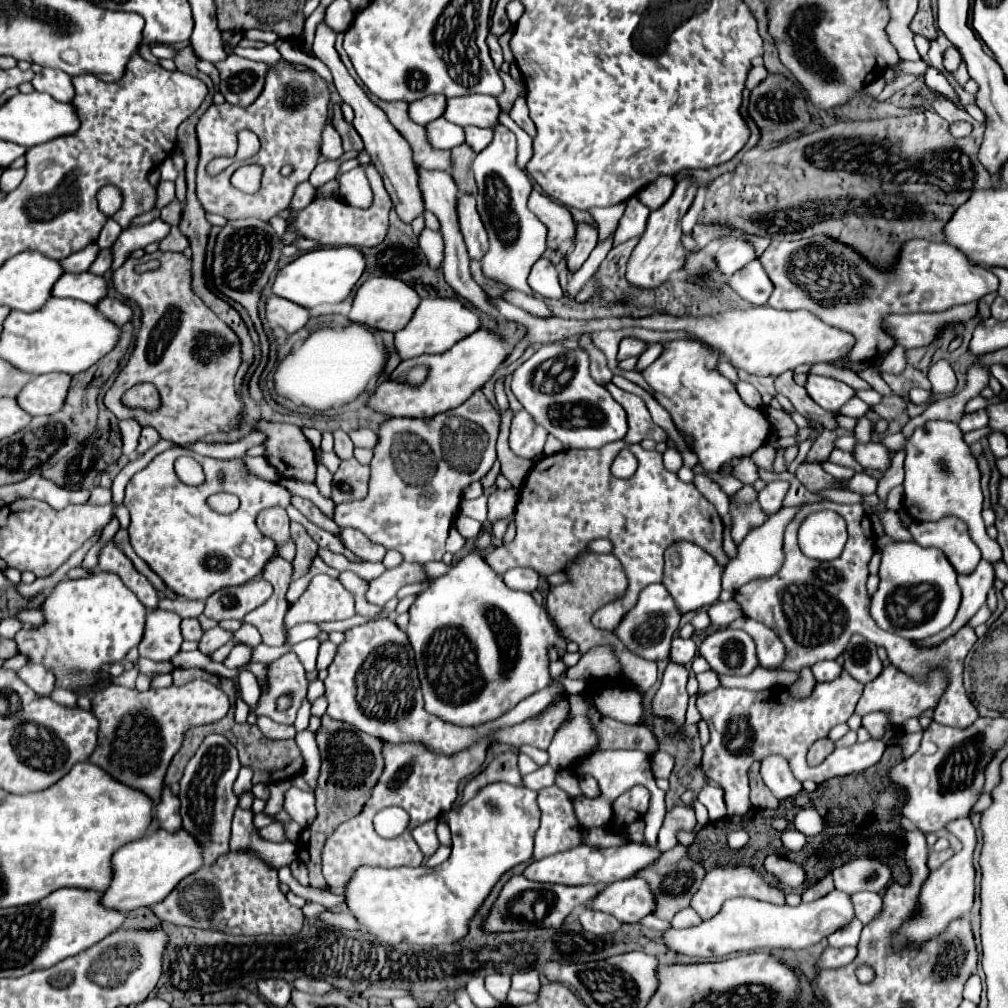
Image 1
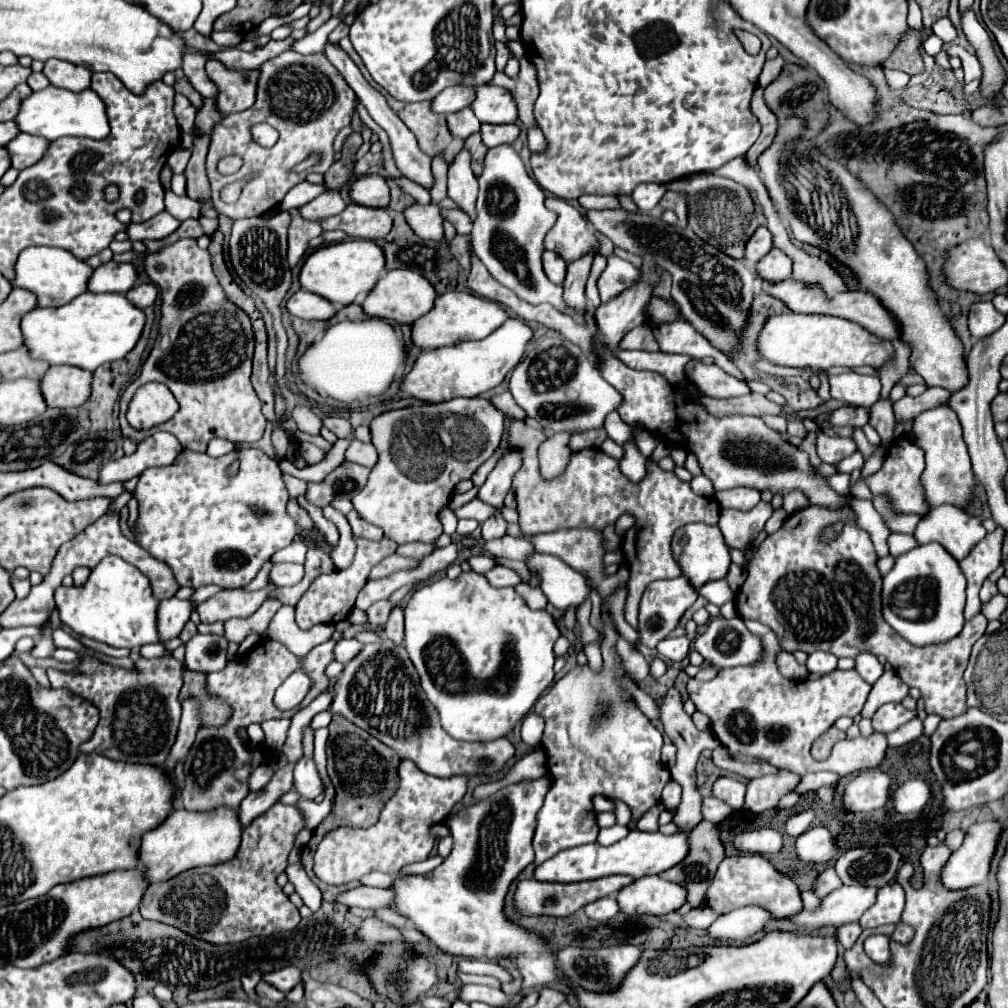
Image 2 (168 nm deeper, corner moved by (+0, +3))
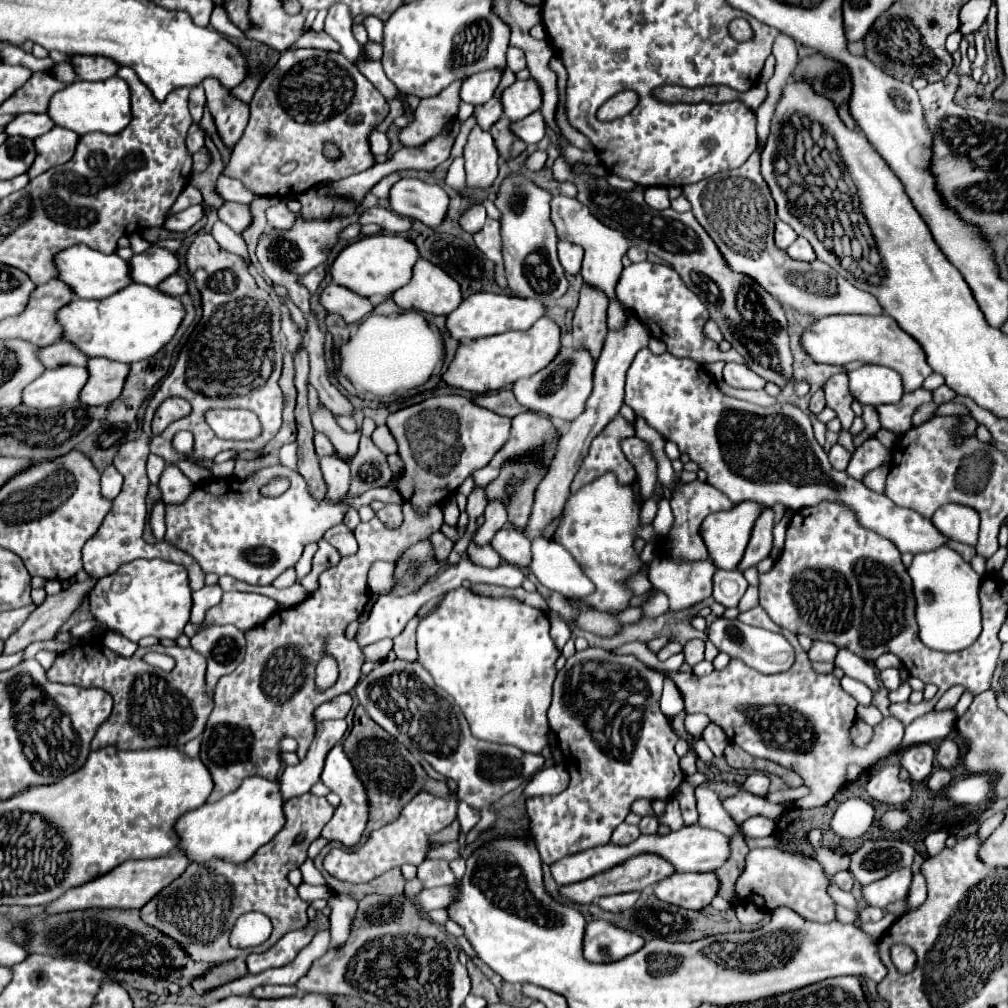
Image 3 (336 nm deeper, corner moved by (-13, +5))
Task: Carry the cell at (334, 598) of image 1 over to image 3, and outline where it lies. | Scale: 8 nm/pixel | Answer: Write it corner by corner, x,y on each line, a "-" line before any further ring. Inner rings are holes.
405,504
405,520
397,530
389,530
385,528
377,518
369,520
369,522
361,522
355,528
355,538
359,542
359,552
349,556
349,558
341,558
341,562
329,570
325,570
319,576
319,588
307,596
301,604
293,606
293,608
285,608
285,610
277,610
267,622
263,622
261,626
245,632
247,638
247,652
243,662
235,668
235,672
223,676
215,688
215,708
207,720
207,726
201,734
201,762
209,768
211,778
215,782
215,788
211,792
211,796
207,798
207,802
217,802
223,796
235,792
241,782
249,776
261,776
265,780
277,780
281,762
279,762
279,748
277,742
281,736
291,736
291,738
303,738
305,732
311,732
311,740
315,734
315,726
311,722
313,718
313,710
339,696
349,692
357,680
361,678
361,664
363,654
359,644
355,644
355,639
345,638
345,626
359,618
359,610
363,610
363,606
369,602
369,588
367,588
367,572
371,568
373,562
377,560
387,560
387,562
397,562
399,556
403,556
403,552
407,548
411,548
411,544
417,544
419,540
429,538
433,532
441,530
443,526
443,514
439,506
433,506
427,516
417,516
409,504
-
321,652
329,652
337,664
339,664
339,680
333,688
325,690
325,692
317,692
313,678
315,678
315,664
321,656

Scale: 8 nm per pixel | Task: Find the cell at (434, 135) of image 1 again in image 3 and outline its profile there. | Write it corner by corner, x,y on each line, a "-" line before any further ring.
491,98
487,104
477,106
477,108
475,108
475,112
473,112
473,116
475,116
475,120
477,120
477,126
481,126
481,128
487,128
487,130
489,130
489,128
499,120
501,112
503,112
501,102
499,102
497,98

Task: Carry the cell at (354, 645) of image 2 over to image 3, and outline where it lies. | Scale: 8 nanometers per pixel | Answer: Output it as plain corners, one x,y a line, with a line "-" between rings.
379,640
379,642
369,644
367,648
363,648
363,656
369,662
379,662
379,660
387,658
391,648
393,648
393,640

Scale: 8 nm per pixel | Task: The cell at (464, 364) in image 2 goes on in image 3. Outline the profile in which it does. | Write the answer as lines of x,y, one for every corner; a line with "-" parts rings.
543,316
533,324
533,328
523,332
503,332
499,336
487,336
479,340
471,340
469,344
461,344
457,348
457,354
453,362
449,364
447,372
441,376
441,380
451,388
461,388
473,394
485,394
491,390
501,390
509,384
513,384
519,378
527,378
541,368
545,368
555,354
559,352
559,326

